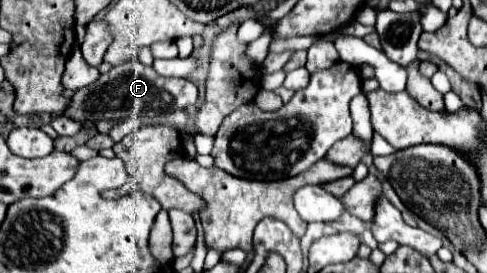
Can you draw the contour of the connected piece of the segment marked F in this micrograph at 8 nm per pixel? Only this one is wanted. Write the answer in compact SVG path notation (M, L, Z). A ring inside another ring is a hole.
M128 60L120 66L114 66L110 72L102 74L98 82L90 84L88 88L76 90L70 108L66 110L68 116L86 124L98 120L116 120L134 112L138 116L158 116L164 110L178 110L194 106L198 100L198 88L184 78L164 78L154 72L154 68L142 66L140 60Z

